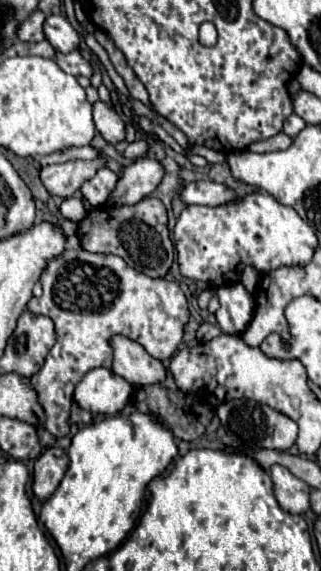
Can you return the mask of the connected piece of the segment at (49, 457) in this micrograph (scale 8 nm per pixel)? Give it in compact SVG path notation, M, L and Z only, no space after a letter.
M47 448L35 462L33 468L33 494L45 502L59 486L65 476L65 468L69 466L69 456L63 448Z

